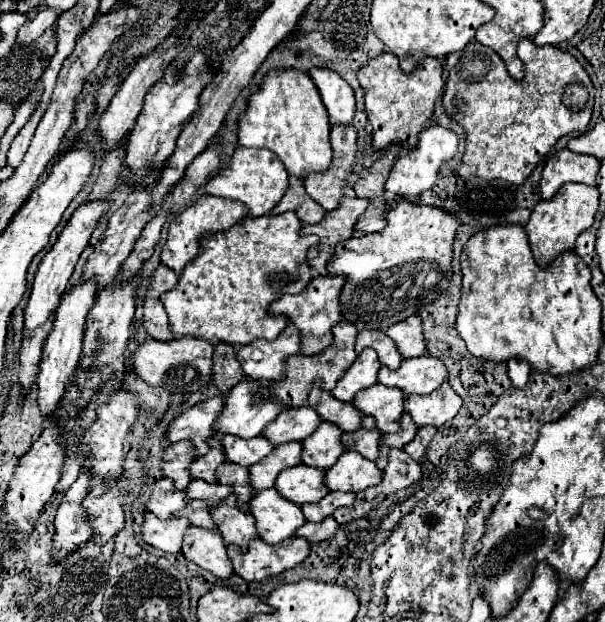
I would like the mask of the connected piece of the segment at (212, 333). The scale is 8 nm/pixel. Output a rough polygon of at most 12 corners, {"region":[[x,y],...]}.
{"region":[[296,212],[202,240],[162,296],[174,336],[274,340],[310,280]]}

